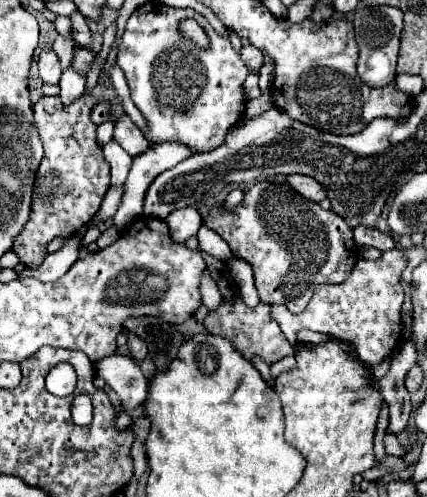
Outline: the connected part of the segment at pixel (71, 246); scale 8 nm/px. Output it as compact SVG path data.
M80 237L68 241L60 251L56 251L52 255L46 255L44 263L36 271L25 268L23 271L17 272L17 279L25 277L36 277L40 281L60 279L72 267L72 263L78 259L78 247L80 247Z

